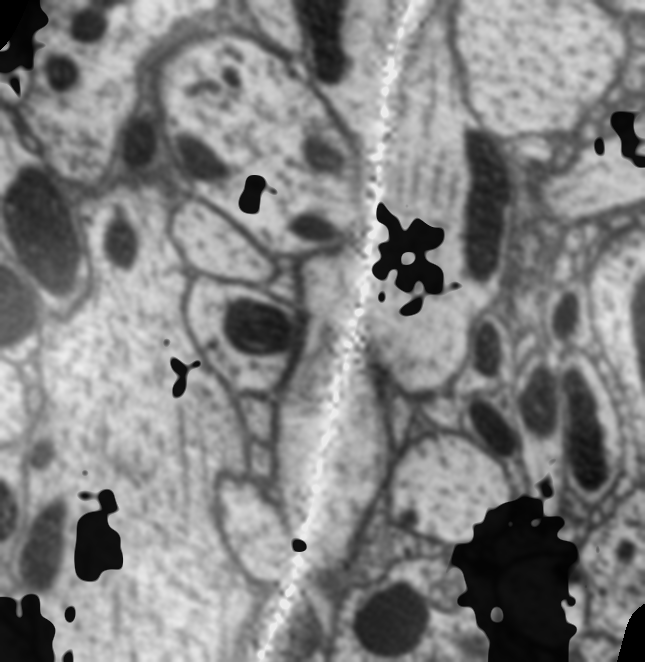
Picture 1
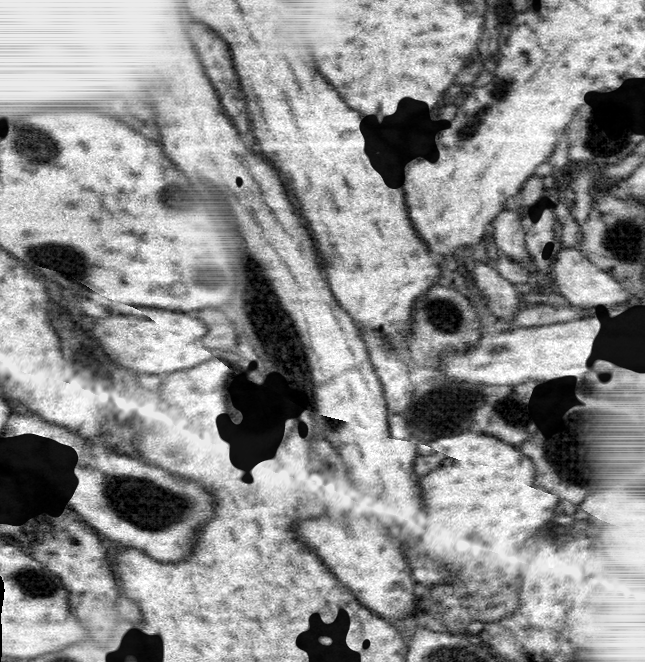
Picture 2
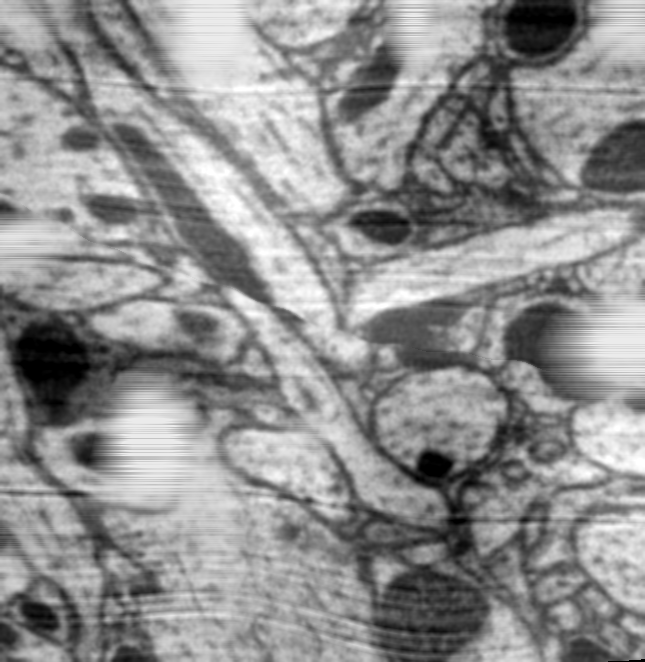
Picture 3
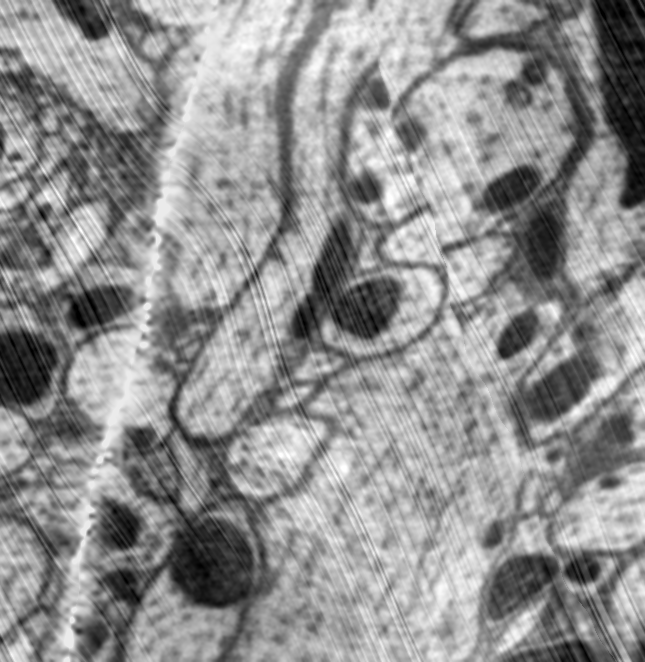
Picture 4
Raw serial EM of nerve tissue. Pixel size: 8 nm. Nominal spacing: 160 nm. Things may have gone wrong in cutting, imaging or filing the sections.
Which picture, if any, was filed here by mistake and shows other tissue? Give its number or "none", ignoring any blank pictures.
none

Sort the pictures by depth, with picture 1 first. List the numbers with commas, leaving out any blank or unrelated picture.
1, 4, 2, 3

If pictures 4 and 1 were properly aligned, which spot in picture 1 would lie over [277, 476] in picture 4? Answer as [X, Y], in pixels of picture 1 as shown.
[237, 535]

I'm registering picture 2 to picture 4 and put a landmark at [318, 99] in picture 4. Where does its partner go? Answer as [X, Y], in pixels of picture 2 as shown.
[261, 202]

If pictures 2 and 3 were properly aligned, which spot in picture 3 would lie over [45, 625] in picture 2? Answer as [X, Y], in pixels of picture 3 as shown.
[23, 573]

